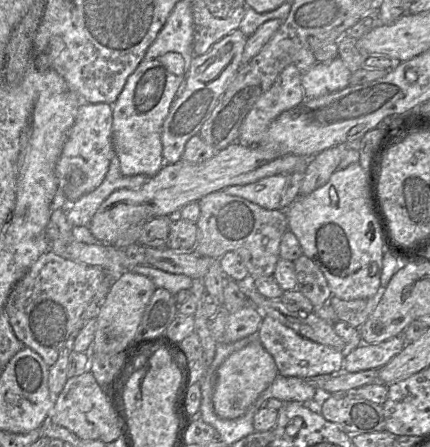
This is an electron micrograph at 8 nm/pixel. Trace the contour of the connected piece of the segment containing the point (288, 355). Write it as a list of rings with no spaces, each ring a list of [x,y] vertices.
[[[270,316],[263,317],[257,339],[273,357],[278,373],[282,376],[309,379],[318,375],[339,374],[343,371],[346,352],[311,341]]]

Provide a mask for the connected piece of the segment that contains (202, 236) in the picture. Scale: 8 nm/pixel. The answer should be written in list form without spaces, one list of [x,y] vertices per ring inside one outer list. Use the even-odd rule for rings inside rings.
[[[215,191],[202,197],[198,204],[197,243],[193,251],[200,256],[219,259],[227,252],[236,252],[243,260],[250,279],[271,276],[280,259],[282,236],[288,230],[283,210],[267,210],[244,198]]]

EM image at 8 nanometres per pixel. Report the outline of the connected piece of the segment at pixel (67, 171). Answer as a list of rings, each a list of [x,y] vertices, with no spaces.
[[[82,102],[78,109],[55,167],[58,189],[63,192],[67,204],[73,204],[96,189],[106,176],[113,153],[112,105]]]

